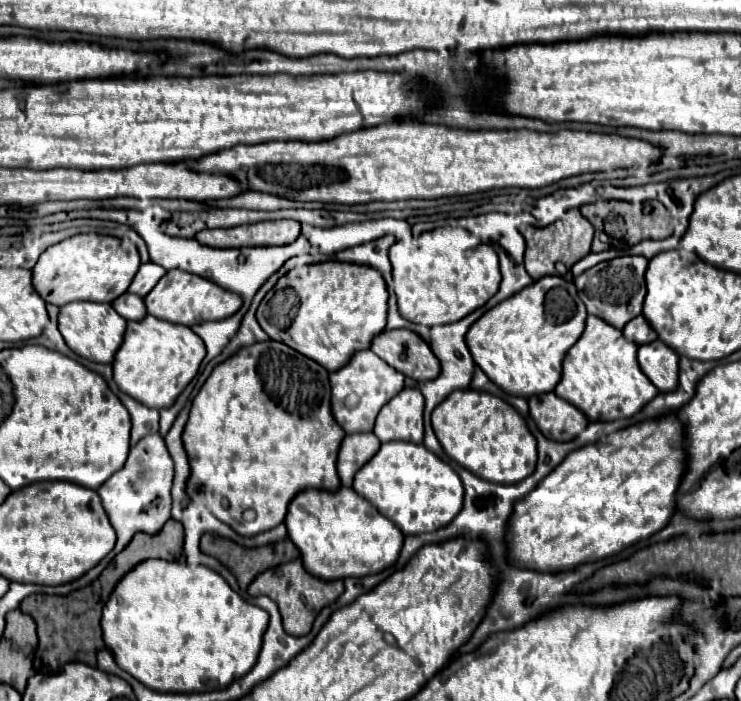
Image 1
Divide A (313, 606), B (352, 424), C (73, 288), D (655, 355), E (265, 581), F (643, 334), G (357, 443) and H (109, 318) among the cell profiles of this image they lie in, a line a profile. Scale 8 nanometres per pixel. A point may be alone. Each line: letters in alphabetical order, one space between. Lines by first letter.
A E
B
C
D
F
G
H

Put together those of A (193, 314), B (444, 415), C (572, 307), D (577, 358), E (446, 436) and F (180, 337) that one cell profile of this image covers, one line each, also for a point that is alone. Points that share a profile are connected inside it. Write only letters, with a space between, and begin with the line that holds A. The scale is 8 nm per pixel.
A
B E
C
D
F

